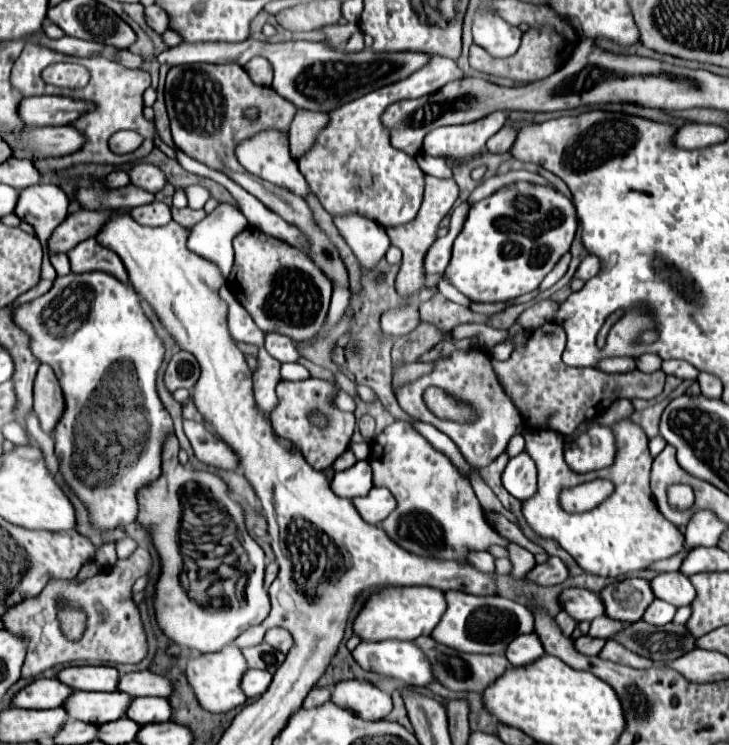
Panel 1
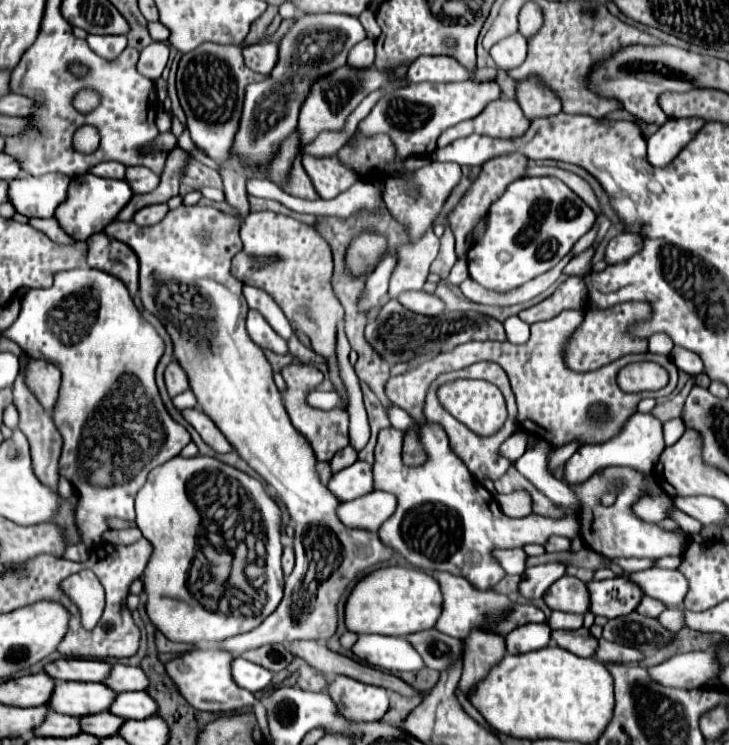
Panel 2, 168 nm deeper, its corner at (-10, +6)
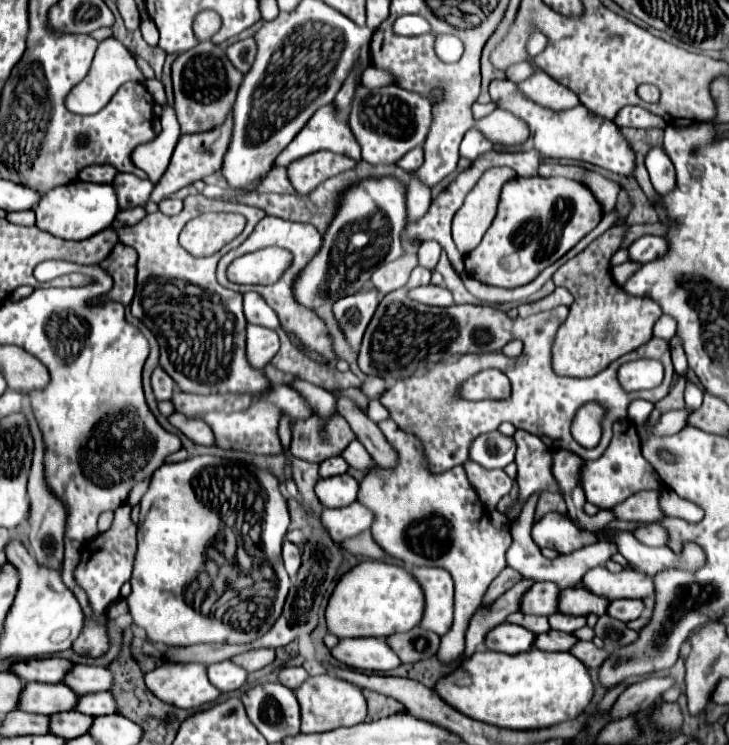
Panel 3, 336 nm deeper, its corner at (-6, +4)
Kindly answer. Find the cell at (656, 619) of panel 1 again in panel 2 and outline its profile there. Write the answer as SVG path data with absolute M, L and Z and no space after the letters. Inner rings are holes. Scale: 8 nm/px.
M643 597L643 601L637 607L637 613L647 615L647 617L659 617L667 607L661 601L655 601L653 597Z

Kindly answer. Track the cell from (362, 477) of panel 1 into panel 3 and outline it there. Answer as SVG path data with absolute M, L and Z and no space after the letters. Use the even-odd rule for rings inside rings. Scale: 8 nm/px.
M335 475L319 479L315 485L315 495L323 507L345 507L357 499L359 483L349 475Z

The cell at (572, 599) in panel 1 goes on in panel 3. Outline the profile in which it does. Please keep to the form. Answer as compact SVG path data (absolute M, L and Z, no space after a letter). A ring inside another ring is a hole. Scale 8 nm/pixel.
M533 583L531 591L523 595L523 607L519 607L523 613L531 615L553 615L557 613L557 601L559 601L559 587L555 583Z

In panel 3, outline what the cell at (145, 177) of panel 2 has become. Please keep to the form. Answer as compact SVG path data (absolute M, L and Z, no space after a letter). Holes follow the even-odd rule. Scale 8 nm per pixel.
M117 173L111 185L115 187L117 203L121 209L145 205L153 191L153 183L149 179L139 179L133 173Z

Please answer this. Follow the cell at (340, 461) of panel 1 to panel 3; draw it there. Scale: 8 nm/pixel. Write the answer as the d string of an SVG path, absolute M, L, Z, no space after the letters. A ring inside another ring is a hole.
M337 455L337 457L331 457L331 459L327 459L327 461L321 463L319 475L321 477L335 477L339 473L345 473L347 469L349 469L349 465L345 463L345 459L341 455Z

